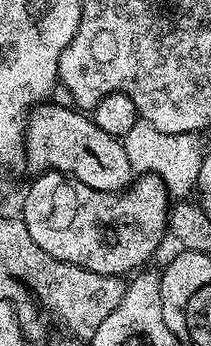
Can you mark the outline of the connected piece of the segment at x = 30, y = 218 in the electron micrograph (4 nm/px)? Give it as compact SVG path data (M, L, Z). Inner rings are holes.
M47 170L47 171L38 173L36 177L34 178L37 178L37 179L35 179L34 182L30 184L29 191L27 191L25 194L25 203L23 203L21 206L21 211L19 211L19 217L21 221L24 222L25 227L27 228L27 232L31 232L31 240L35 244L39 244L39 248L43 248L43 252L47 252L50 256L52 256L52 258L58 258L59 260L63 260L64 262L70 262L71 264L75 264L76 266L82 266L83 268L87 268L91 272L99 272L100 274L116 274L118 276L125 276L125 275L128 275L127 273L128 270L134 269L133 271L136 271L138 268L141 268L141 267L136 268L136 266L143 265L144 262L147 261L148 258L151 257L152 254L155 253L156 250L160 248L161 241L163 241L164 238L167 238L167 227L169 225L169 215L171 213L171 195L169 191L166 190L164 180L162 178L157 177L157 175L155 174L142 173L140 177L138 177L136 181L132 183L132 185L130 185L128 188L118 193L115 193L115 194L108 194L107 192L103 192L102 190L96 190L95 188L91 188L90 186L88 186L87 184L83 184L82 182L74 182L72 177L66 176L64 174L60 174L57 170Z

